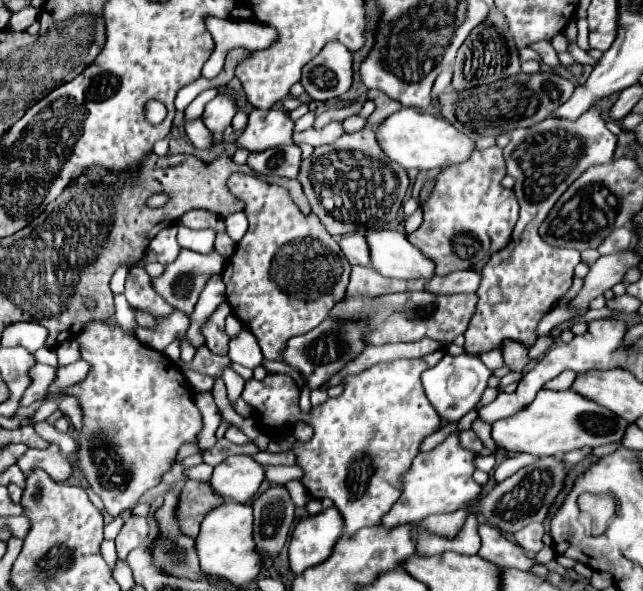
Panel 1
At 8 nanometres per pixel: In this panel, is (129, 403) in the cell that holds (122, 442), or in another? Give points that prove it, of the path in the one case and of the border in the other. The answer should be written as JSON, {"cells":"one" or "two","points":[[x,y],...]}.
{"cells":"one","points":[[132,423]]}

